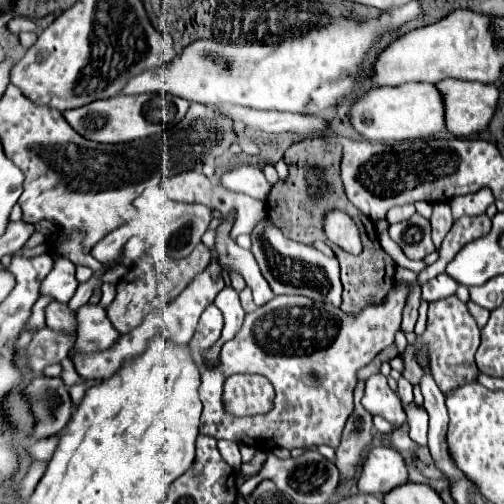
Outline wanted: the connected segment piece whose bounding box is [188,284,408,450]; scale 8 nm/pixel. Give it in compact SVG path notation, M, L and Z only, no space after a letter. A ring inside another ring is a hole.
M396 284L388 296L380 304L368 304L360 312L342 312L342 308L336 308L328 302L316 302L306 296L274 296L268 304L256 308L256 312L246 316L246 324L236 334L234 340L224 342L222 346L222 356L220 356L220 366L216 368L206 368L202 360L202 352L210 348L222 332L222 312L210 304L198 322L198 328L188 344L190 354L194 364L200 370L200 402L204 404L202 416L200 416L200 434L212 436L216 440L226 438L234 440L240 444L250 444L256 450L262 450L262 442L266 450L272 450L276 446L294 450L294 448L304 448L304 446L332 446L336 448L340 444L340 434L344 428L344 422L348 420L348 414L352 412L352 392L358 382L358 372L368 366L376 354L380 354L384 348L388 348L394 342L394 334L400 330L400 318L402 318L402 308L406 300L408 288ZM232 374L260 374L268 378L276 390L274 396L274 408L266 414L254 414L254 416L234 416L226 410L224 406L224 380Z

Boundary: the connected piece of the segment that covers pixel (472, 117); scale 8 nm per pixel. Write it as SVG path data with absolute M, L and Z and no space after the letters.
M450 78L438 82L438 86L444 90L448 132L454 136L470 136L488 128L500 98L496 86Z

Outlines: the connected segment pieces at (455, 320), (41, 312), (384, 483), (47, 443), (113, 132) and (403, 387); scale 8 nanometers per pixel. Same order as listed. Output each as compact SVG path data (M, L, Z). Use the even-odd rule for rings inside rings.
M448 296L436 302L430 302L428 308L428 328L420 336L420 346L426 346L432 358L432 374L440 390L446 394L448 390L454 390L456 386L470 384L476 380L478 368L474 362L474 354L478 350L478 324L470 316L464 302L460 302L456 296Z
M40 296L40 298L38 298L36 306L32 308L32 318L28 320L26 330L30 330L30 328L42 328L42 326L44 326L44 320L46 320L46 306L48 306L52 300L54 300L54 298L50 298L50 296Z
M388 446L374 448L362 466L358 488L360 492L382 498L390 490L408 482L408 468L400 452Z
M54 434L54 436L48 436L48 438L36 440L28 450L34 456L34 460L50 460L56 446L58 446L58 440L60 440L60 434Z
M124 94L108 98L108 100L96 100L88 106L82 106L80 110L66 110L64 118L68 120L68 124L74 130L78 130L78 134L82 134L88 140L104 142L104 144L120 144L120 142L132 142L132 140L138 140L138 138L158 134L164 128L172 128L174 124L178 124L184 118L186 110L190 108L190 102L182 100L182 98L174 98L172 106L176 106L176 114L164 126L156 124L156 122L150 122L148 116L144 116L144 98L142 96L124 96Z
M404 376L398 380L398 396L402 398L404 404L412 402L412 382L408 382Z

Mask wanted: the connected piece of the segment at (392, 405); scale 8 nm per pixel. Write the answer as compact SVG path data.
M376 374L366 380L366 394L362 398L364 408L372 416L382 416L392 424L402 424L406 420L400 398L390 390L384 374Z

